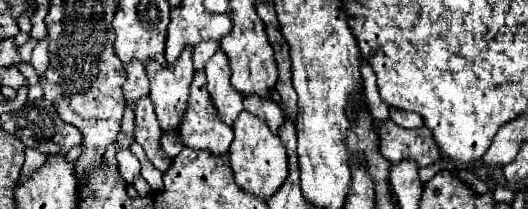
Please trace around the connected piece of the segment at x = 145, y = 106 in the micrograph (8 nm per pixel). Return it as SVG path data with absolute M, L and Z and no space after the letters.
M143 96L137 100L135 108L135 140L145 148L153 166L161 172L167 172L171 166L171 158L167 158L167 154L161 150L159 138L161 138L161 126L157 122L153 102L149 96Z

